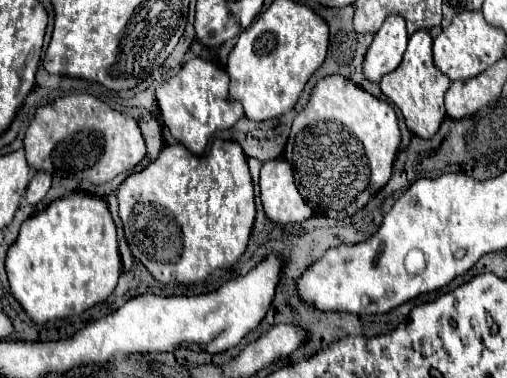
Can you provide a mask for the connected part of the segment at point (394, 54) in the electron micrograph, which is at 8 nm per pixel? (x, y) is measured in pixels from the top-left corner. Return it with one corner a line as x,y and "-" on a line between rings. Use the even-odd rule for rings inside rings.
389,16
379,32
373,36
373,42
363,60
363,74
371,82
379,82
385,74
393,72
407,48
407,30
401,16

